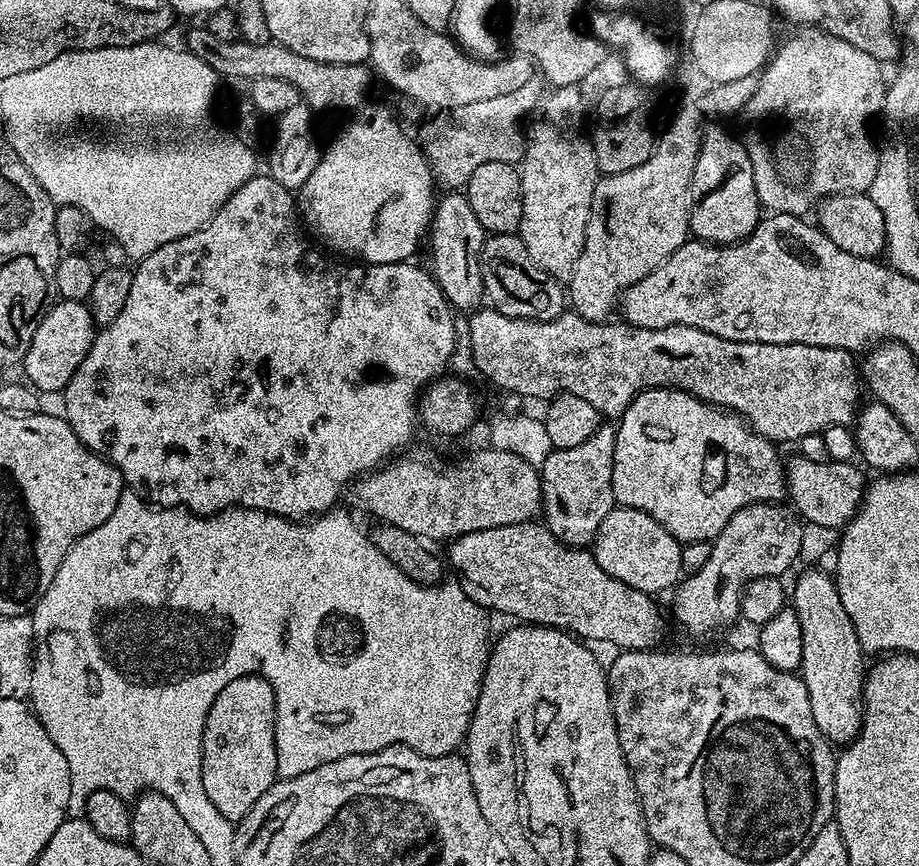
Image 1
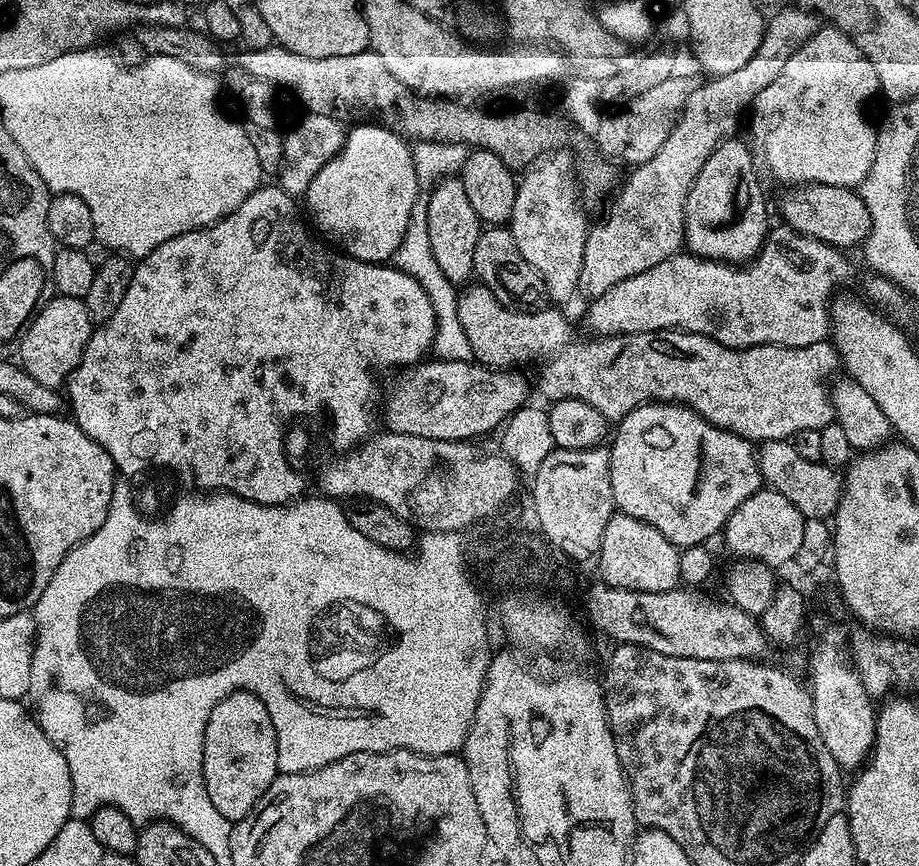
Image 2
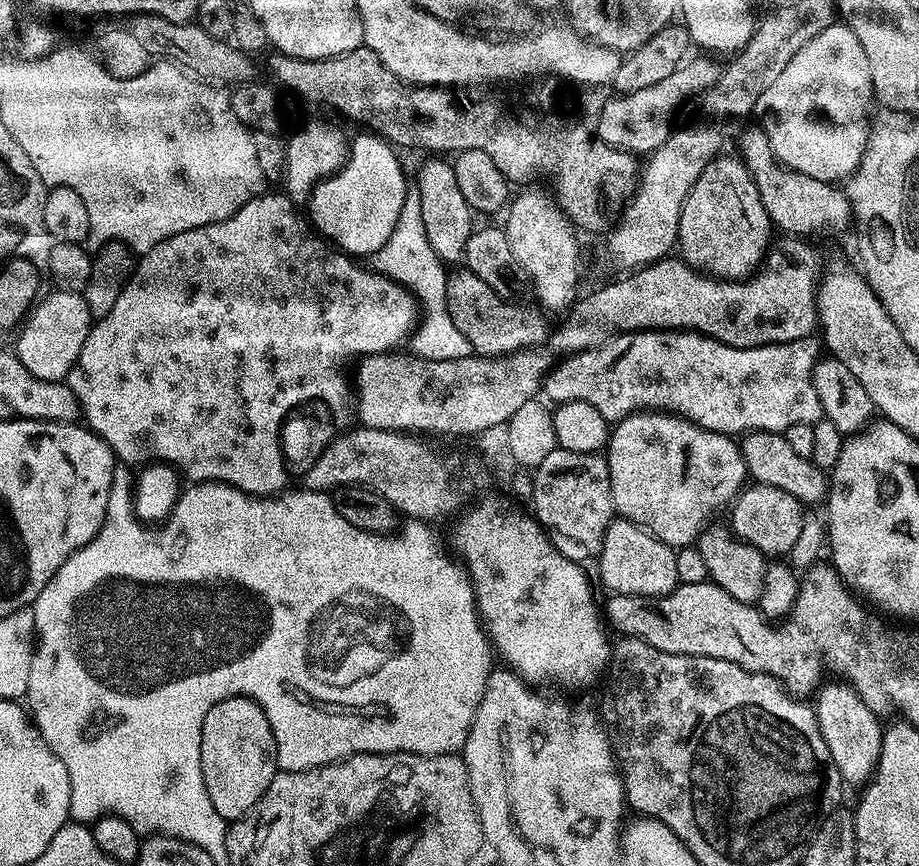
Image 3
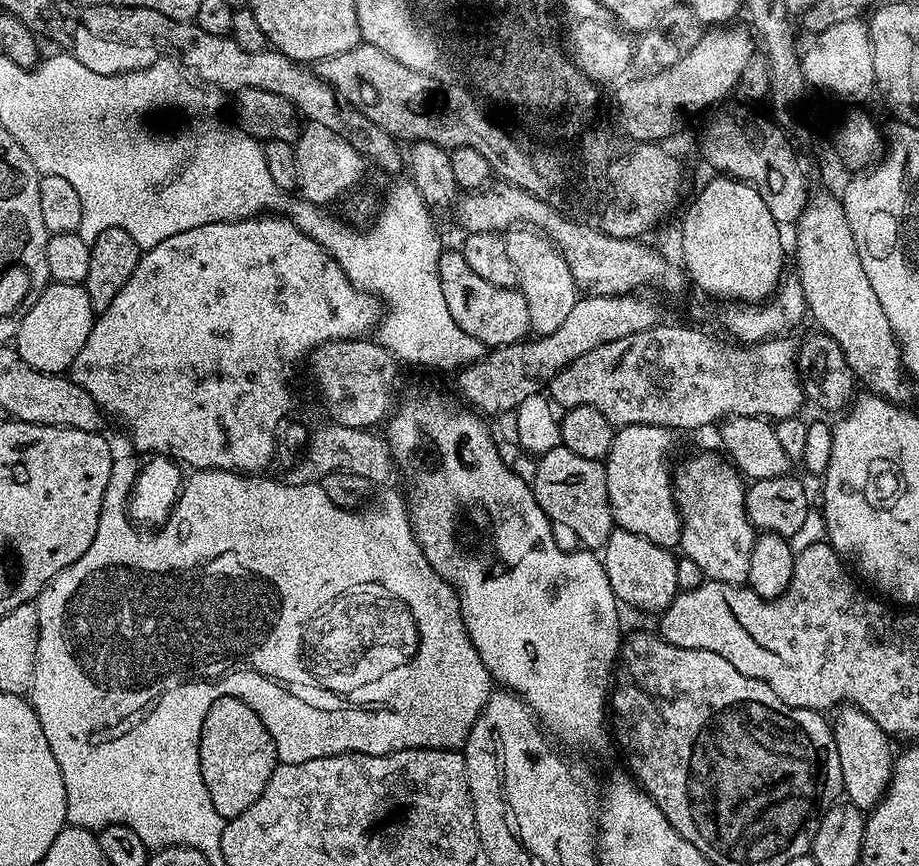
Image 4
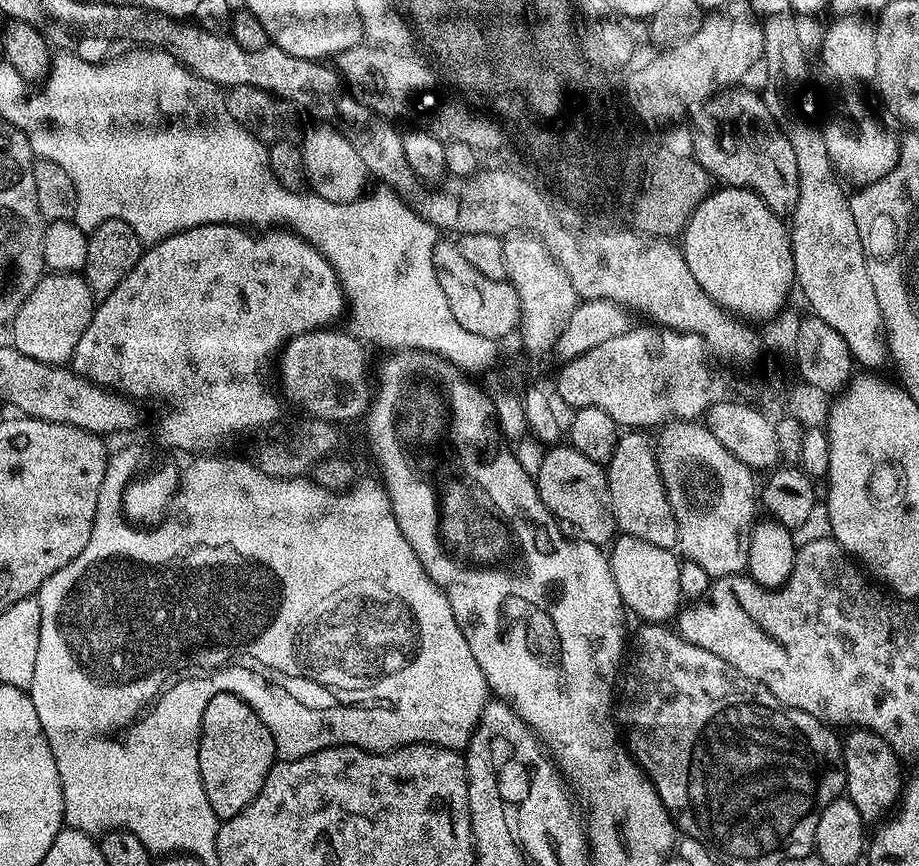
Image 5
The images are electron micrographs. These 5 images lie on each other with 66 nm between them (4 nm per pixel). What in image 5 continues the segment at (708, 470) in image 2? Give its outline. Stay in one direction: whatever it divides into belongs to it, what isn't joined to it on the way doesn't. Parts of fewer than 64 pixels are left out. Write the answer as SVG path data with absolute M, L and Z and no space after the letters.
M640 430L625 431L616 441L614 454L607 462L608 493L610 494L610 506L614 514L614 522L623 535L642 538L642 542L651 542L654 546L675 549L677 543L674 514L670 510L670 502L666 498L666 490L656 465L656 453L653 445L648 445L648 440L644 436L647 435Z

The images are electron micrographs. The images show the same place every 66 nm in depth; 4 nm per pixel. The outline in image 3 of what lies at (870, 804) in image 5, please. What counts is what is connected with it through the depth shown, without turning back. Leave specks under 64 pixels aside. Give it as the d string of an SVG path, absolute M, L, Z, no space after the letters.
M846 682L832 683L836 684L825 683L815 697L816 720L820 723L822 738L826 738L826 746L830 746L830 758L834 758L834 766L838 766L840 779L849 785L864 786L871 781L876 764L880 761L884 741L882 720Z

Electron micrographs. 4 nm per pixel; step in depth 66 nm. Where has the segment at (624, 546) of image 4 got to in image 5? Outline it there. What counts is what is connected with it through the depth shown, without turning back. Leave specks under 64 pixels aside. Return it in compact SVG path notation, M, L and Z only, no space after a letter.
M620 534L613 539L607 558L614 574L614 586L618 586L618 594L631 615L633 612L641 616L641 621L649 624L664 624L672 615L673 619L681 611L678 574L682 560L673 549L654 546L651 542L642 542L642 538Z

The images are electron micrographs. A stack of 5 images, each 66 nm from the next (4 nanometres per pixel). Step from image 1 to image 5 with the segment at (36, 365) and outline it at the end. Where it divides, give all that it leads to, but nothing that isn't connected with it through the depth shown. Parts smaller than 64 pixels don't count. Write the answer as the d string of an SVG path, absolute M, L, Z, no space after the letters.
M75 272L45 274L40 277L38 286L34 286L34 290L30 290L30 294L17 310L16 317L10 321L10 329L12 328L11 347L26 354L26 358L34 358L38 362L67 365L74 354L74 346L78 346L78 338L82 338L82 334L86 334L86 326L90 326L93 311L92 291L83 275Z

